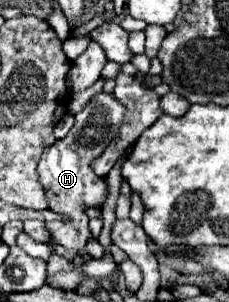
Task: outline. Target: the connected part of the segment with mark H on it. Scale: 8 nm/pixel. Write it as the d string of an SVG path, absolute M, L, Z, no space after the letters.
M100 90L86 106L84 110L80 110L74 118L74 126L70 128L70 132L56 140L50 148L44 150L40 162L38 162L38 180L46 192L46 200L50 204L48 210L56 212L58 216L62 216L62 220L54 220L54 222L46 222L46 230L50 232L50 258L48 258L48 276L54 276L58 272L68 272L68 270L76 270L80 266L84 266L88 260L92 260L90 254L78 254L72 260L66 260L64 256L60 256L54 250L56 246L68 248L68 250L82 250L86 248L88 240L92 238L90 228L88 228L88 216L84 214L86 208L100 208L106 202L108 196L108 184L106 180L102 180L100 176L94 176L94 170L90 170L90 164L102 156L102 152L108 148L108 144L114 140L114 136L118 136L118 128L122 126L124 120L124 112L126 108L122 108L122 104L118 104L118 100L114 100L112 94Z

